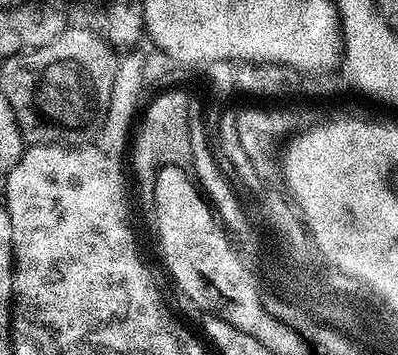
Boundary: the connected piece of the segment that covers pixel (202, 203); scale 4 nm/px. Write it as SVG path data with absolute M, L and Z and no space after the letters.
M184 167L163 168L157 175L153 193L153 207L157 211L157 239L161 242L159 251L167 257L167 265L173 267L175 281L180 281L182 289L189 291L189 296L197 299L199 305L215 307L219 313L229 315L229 320L233 323L241 323L241 327L252 329L253 323L259 321L257 295L249 284L246 271L242 270L237 259L230 254L231 245L226 245L225 239L220 235L219 231L223 228L221 223L217 219L209 220L214 209L191 178L190 172Z

